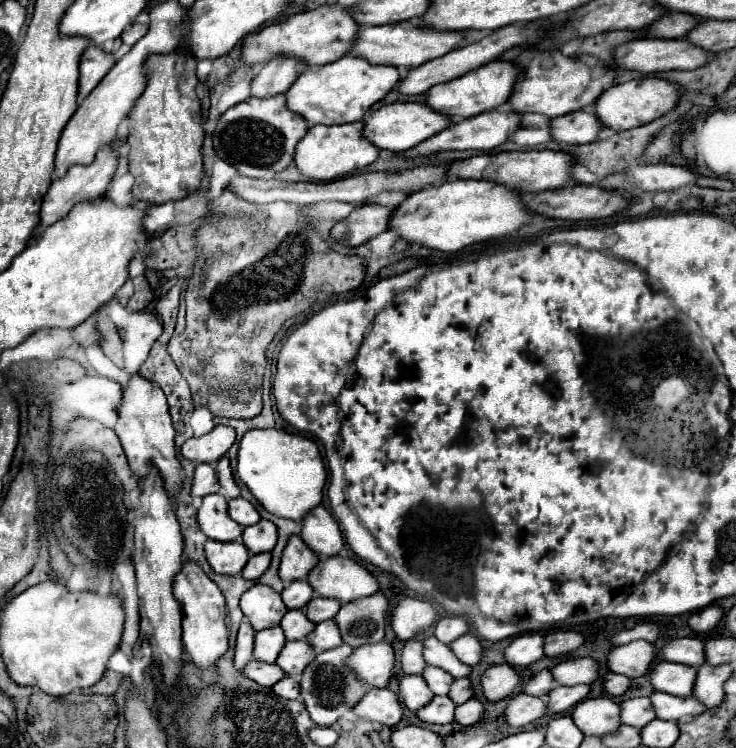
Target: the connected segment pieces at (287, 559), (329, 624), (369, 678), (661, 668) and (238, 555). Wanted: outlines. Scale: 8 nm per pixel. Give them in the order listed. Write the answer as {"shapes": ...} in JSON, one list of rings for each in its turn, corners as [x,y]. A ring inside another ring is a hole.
{"shapes":[[[[289,536],[289,542],[281,556],[279,578],[285,584],[289,584],[293,580],[305,580],[317,562],[319,562],[319,556],[303,544],[301,536]]],[[[335,620],[319,622],[319,624],[315,626],[315,630],[307,634],[307,642],[309,642],[317,652],[323,652],[323,650],[329,650],[329,648],[335,648],[335,646],[343,644]]],[[[363,644],[363,648],[353,648],[351,656],[347,656],[347,668],[351,668],[351,672],[355,672],[365,684],[387,688],[393,674],[393,660],[395,654],[391,644]]],[[[657,662],[649,674],[651,686],[655,690],[673,696],[691,696],[693,690],[675,690],[675,688],[693,688],[695,676],[697,676],[695,666],[673,664],[673,662]]],[[[205,542],[205,556],[217,574],[239,574],[249,560],[249,550],[241,542]]]]}

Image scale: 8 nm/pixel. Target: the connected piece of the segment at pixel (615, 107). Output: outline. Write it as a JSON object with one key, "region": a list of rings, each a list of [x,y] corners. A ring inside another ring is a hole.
{"region":[[[643,78],[643,80],[629,80],[623,84],[615,84],[607,88],[599,100],[595,102],[595,116],[605,128],[611,128],[615,132],[631,130],[643,124],[649,124],[651,120],[663,116],[669,112],[679,100],[679,86],[675,82],[659,80],[659,78]]]}

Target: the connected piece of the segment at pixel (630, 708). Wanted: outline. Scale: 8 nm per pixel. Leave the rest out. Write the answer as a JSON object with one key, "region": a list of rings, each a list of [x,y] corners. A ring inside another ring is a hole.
{"region":[[[629,698],[623,700],[619,708],[621,708],[621,722],[623,724],[635,722],[633,724],[635,728],[643,728],[645,724],[651,722],[651,718],[655,718],[655,710],[649,698]]]}

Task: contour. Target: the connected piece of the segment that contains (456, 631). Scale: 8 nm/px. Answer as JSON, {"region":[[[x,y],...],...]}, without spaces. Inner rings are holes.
{"region":[[[445,616],[439,622],[435,622],[435,630],[433,634],[443,642],[443,644],[451,644],[451,640],[463,636],[469,632],[469,626],[463,618],[457,616]]]}

